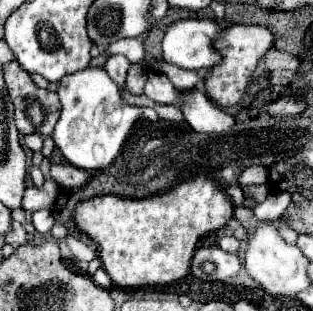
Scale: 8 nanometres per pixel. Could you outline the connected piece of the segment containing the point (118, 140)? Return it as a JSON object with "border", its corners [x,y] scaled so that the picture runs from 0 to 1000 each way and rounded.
{"border":[[[268,219],[249,238],[204,244],[192,257],[185,309],[198,328],[198,373],[173,412],[166,450],[230,534],[275,553],[332,547],[371,514],[435,386],[454,373],[479,389],[505,386],[505,367],[486,347],[403,341],[377,277],[345,251],[332,219]]]}

